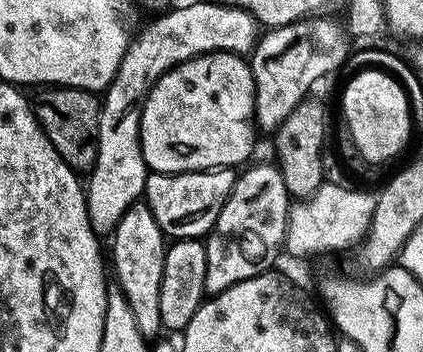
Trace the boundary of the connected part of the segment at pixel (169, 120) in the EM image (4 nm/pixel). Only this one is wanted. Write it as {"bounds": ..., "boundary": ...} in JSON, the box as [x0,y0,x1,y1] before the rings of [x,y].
{"bounds":[141,50,259,174],"boundary":[[[216,50],[214,54],[200,54],[198,58],[187,60],[175,68],[171,68],[149,90],[141,108],[141,151],[146,167],[158,174],[186,174],[188,170],[215,170],[218,168],[237,168],[248,163],[253,154],[253,141],[259,135],[255,125],[255,80],[253,79],[252,65],[240,54],[228,54],[222,50]]]}

